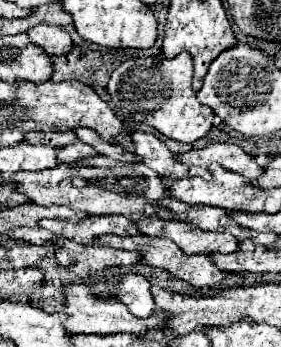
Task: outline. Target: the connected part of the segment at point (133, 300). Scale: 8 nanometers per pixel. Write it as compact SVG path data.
M139 274L121 276L121 284L115 288L117 298L139 318L147 318L155 312L155 300L151 294L151 284Z

